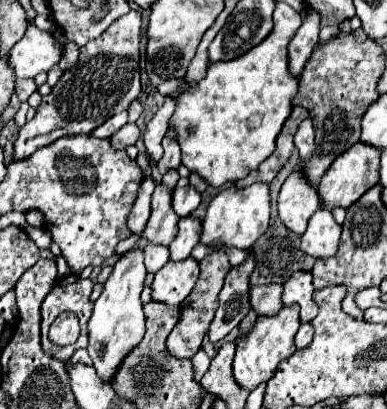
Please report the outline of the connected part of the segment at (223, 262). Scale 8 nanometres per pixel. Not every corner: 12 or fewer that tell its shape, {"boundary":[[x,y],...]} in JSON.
{"boundary":[[225,252],[199,262],[199,280],[167,338],[175,358],[193,358],[231,270]]}

